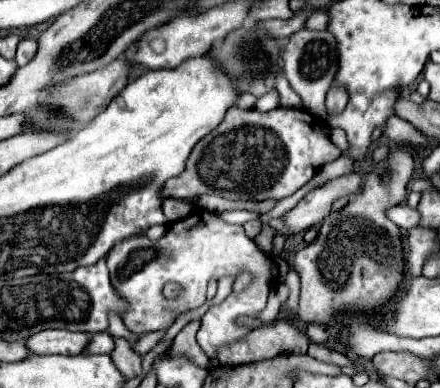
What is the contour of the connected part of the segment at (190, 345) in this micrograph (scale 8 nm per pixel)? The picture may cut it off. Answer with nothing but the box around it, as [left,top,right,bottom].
[169,322,209,368]

